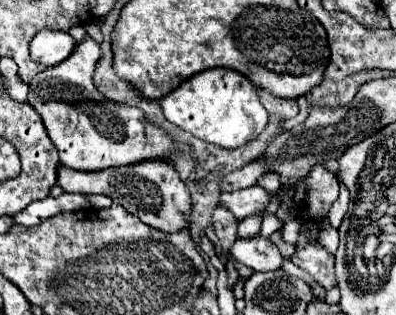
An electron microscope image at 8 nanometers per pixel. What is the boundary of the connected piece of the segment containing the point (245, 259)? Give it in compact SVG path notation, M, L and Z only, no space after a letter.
M264 237L256 239L236 239L230 247L230 255L234 261L254 269L254 271L276 271L280 269L284 257L278 247Z

